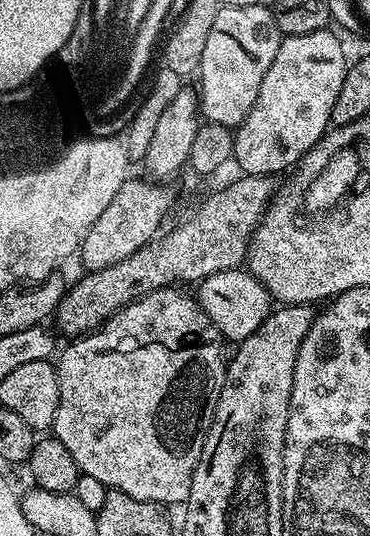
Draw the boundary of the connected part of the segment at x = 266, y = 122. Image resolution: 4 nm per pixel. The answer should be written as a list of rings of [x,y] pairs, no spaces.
[[[323,30],[313,32],[312,34],[300,34],[299,36],[287,36],[282,41],[280,50],[276,50],[276,58],[272,61],[272,66],[268,66],[268,74],[264,74],[264,82],[260,82],[260,94],[256,94],[256,106],[252,106],[252,110],[248,114],[248,118],[244,118],[244,122],[238,125],[234,134],[234,158],[233,163],[238,164],[238,172],[248,176],[273,176],[277,177],[278,172],[282,172],[285,168],[293,169],[295,165],[301,161],[303,156],[308,154],[308,150],[321,142],[322,137],[326,135],[331,127],[330,115],[332,114],[332,106],[336,106],[336,98],[340,94],[340,85],[344,83],[344,74],[348,67],[348,59],[346,60],[346,52],[342,49],[342,44],[338,41],[339,33],[337,31]]]

